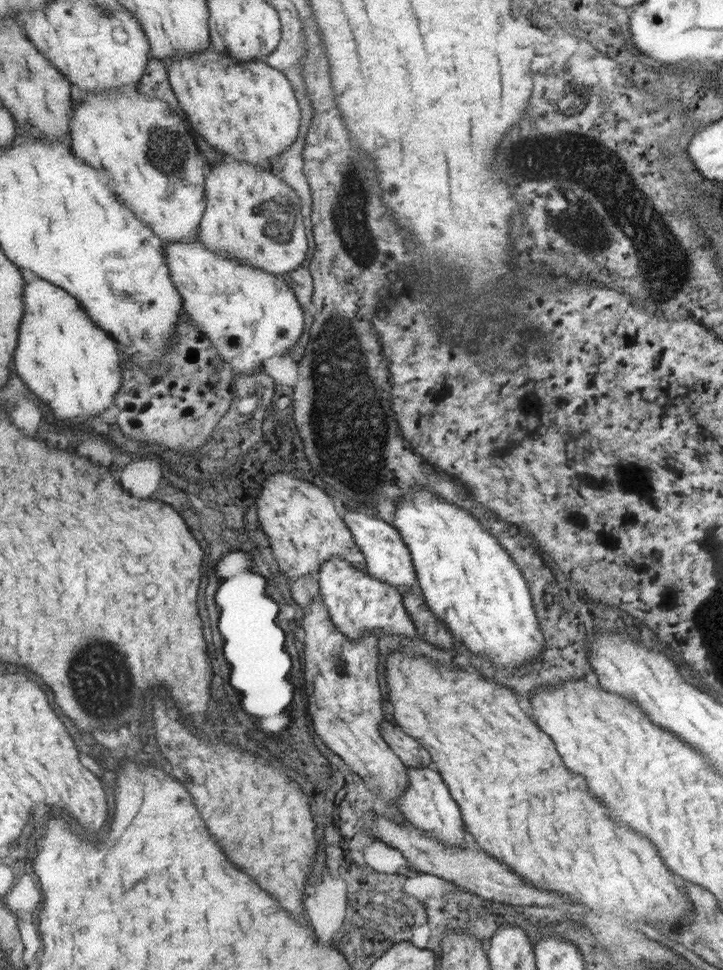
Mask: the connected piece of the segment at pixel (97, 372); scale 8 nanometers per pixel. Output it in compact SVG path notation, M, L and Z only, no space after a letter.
M36 279L26 285L26 316L22 321L22 342L18 346L16 368L18 376L26 382L42 400L46 400L60 418L90 418L106 412L116 405L118 391L124 383L124 356L118 341L90 317L82 301L70 291L50 282L50 279Z

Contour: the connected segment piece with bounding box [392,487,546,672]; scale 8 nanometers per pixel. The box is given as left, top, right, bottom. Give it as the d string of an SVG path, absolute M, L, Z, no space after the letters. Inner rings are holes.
M418 488L398 499L394 509L394 522L401 537L408 544L417 570L417 585L425 598L428 608L452 633L455 641L468 647L472 658L490 659L493 667L504 670L510 666L517 669L522 663L542 656L546 642L533 606L532 590L526 582L520 566L490 530L482 525L473 513L462 509L454 502L444 501L444 497L434 491Z

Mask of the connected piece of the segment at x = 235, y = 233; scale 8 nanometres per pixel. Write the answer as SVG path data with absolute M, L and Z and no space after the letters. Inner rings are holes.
M228 156L208 174L206 194L208 208L202 221L201 240L211 250L285 277L304 265L310 240L304 222L298 234L298 212L304 208L302 195L278 172Z

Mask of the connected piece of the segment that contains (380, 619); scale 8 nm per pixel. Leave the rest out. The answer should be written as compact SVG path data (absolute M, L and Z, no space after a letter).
M336 555L326 561L326 563L322 565L320 573L322 598L324 598L325 603L328 605L334 622L340 630L344 631L344 633L350 637L350 640L360 639L362 635L368 635L370 631L374 631L374 634L380 634L384 631L384 633L404 635L404 637L414 638L414 636L416 636L417 627L414 626L414 621L412 621L410 615L408 615L408 611L406 611L402 592L398 591L394 585L372 577L366 569L358 569L358 566L352 565L348 559L340 557L340 555Z

